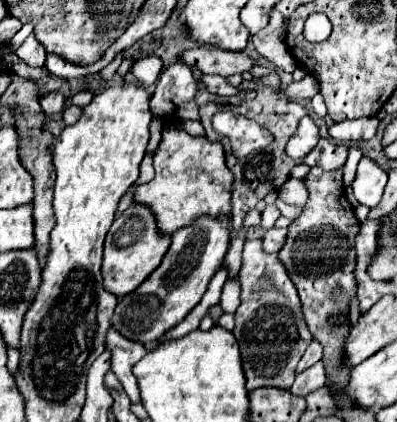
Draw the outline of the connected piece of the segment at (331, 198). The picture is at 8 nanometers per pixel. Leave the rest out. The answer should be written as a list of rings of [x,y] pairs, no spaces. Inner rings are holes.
[[[311,168],[305,178],[305,186],[309,190],[309,200],[303,208],[303,214],[289,226],[287,242],[279,252],[281,262],[285,264],[289,278],[293,280],[301,304],[307,326],[313,338],[323,346],[323,364],[327,370],[327,378],[333,382],[333,388],[343,386],[351,368],[343,368],[343,340],[351,326],[331,326],[329,318],[335,314],[345,314],[349,308],[349,300],[355,296],[355,232],[359,230],[359,222],[353,214],[351,204],[345,200],[343,184],[341,184],[343,170],[325,172],[321,168]],[[341,290],[341,294],[333,300],[333,292]]]

